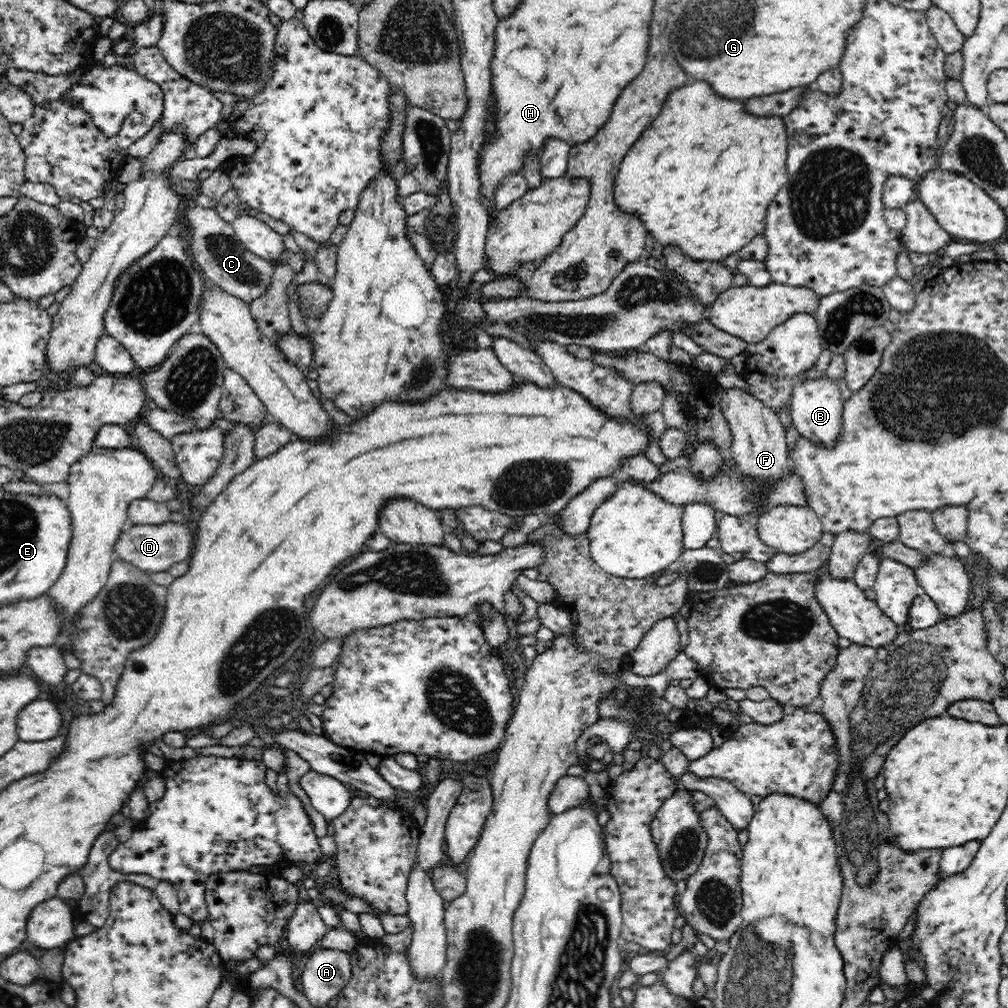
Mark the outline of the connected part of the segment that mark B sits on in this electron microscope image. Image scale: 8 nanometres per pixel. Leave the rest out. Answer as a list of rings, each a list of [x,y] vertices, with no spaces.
[[[828,376],[799,382],[793,386],[789,406],[792,421],[799,434],[809,438],[814,444],[832,446],[840,436],[842,424],[842,394],[836,381]]]

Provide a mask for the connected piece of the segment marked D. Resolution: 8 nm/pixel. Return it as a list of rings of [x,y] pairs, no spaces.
[[[168,521],[159,525],[134,525],[129,531],[119,535],[115,548],[120,559],[137,566],[146,573],[169,571],[173,564],[189,561],[193,553],[194,534],[188,522]]]

